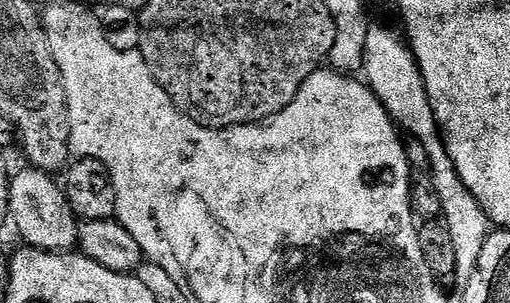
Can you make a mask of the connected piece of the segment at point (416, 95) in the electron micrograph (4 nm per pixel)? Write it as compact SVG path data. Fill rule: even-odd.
M372 25L365 38L361 74L371 91L378 96L381 105L387 109L387 115L396 127L403 132L408 130L419 141L420 148L427 153L427 162L431 165L429 175L440 201L441 221L447 225L447 234L451 237L455 266L460 270L460 275L466 276L477 264L481 248L485 246L489 223L481 204L477 204L469 188L465 188L449 156L447 145L443 143L441 127L435 121L435 113L427 95L427 85L419 71L419 63L415 61L410 45L400 35L399 38L387 26Z

